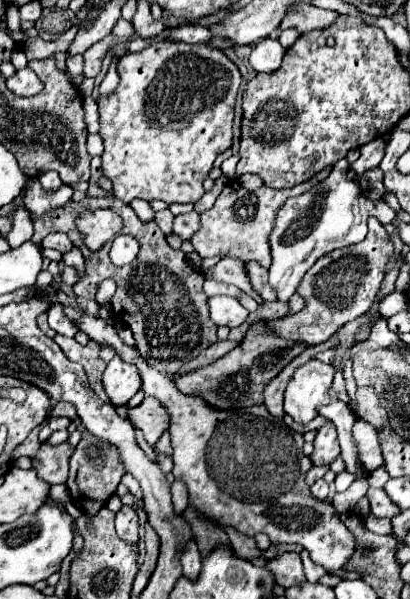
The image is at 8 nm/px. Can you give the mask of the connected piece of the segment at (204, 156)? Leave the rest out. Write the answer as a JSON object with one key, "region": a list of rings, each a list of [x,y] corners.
{"region":[[[157,41],[149,47],[145,47],[139,53],[127,53],[119,59],[117,63],[117,73],[119,73],[119,85],[117,89],[107,95],[107,97],[99,97],[97,105],[99,105],[99,135],[103,137],[103,165],[101,171],[105,177],[111,179],[113,183],[113,195],[117,199],[121,199],[125,205],[129,205],[133,199],[143,199],[143,201],[155,201],[161,199],[165,203],[195,203],[203,197],[205,189],[203,189],[203,181],[209,175],[213,161],[217,155],[221,155],[223,151],[227,151],[233,143],[233,109],[235,109],[235,97],[239,91],[239,83],[241,83],[241,73],[237,69],[237,65],[227,59],[225,53],[217,53],[217,49],[209,49],[209,45],[197,43],[197,45],[187,45],[187,43],[163,43]]]}

